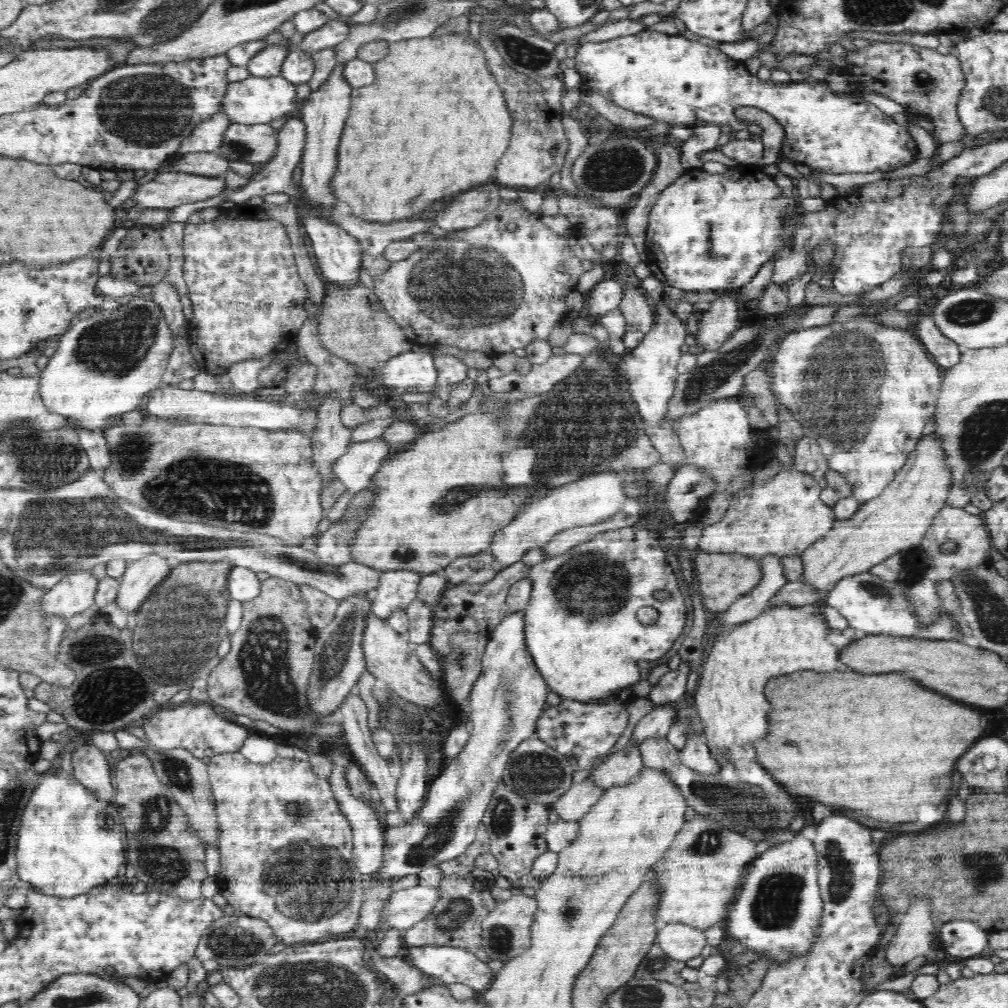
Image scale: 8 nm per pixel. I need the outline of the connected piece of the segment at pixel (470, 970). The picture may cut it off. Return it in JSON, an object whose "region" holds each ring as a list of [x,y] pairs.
{"region":[[[405,946],[402,954],[410,963],[429,976],[440,978],[445,985],[460,982],[470,986],[476,995],[490,988],[495,973],[488,963],[462,948],[448,946]]]}

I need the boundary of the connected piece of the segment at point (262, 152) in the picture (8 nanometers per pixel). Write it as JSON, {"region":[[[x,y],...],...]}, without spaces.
{"region":[[[232,123],[216,153],[229,161],[267,163],[277,149],[277,130],[270,124]]]}

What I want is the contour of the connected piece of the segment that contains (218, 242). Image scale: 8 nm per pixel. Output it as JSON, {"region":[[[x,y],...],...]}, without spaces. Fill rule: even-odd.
{"region":[[[235,205],[225,211],[221,211],[219,217],[213,222],[201,224],[186,224],[183,236],[183,277],[189,289],[189,297],[192,301],[192,322],[189,325],[189,344],[190,353],[194,357],[196,364],[201,372],[214,375],[226,375],[229,369],[238,362],[262,359],[277,353],[284,353],[285,349],[297,341],[297,335],[300,333],[304,322],[307,320],[306,310],[304,309],[304,300],[308,298],[308,288],[298,276],[294,252],[290,248],[290,238],[286,227],[271,216],[264,218],[257,217],[254,212],[256,209],[252,206]]]}

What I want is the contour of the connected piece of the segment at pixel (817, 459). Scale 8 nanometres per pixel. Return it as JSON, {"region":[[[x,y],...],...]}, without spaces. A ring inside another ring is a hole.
{"region":[[[806,435],[796,441],[794,449],[794,465],[796,471],[812,475],[817,481],[822,480],[824,473],[829,470],[826,457],[822,455],[819,444]]]}

